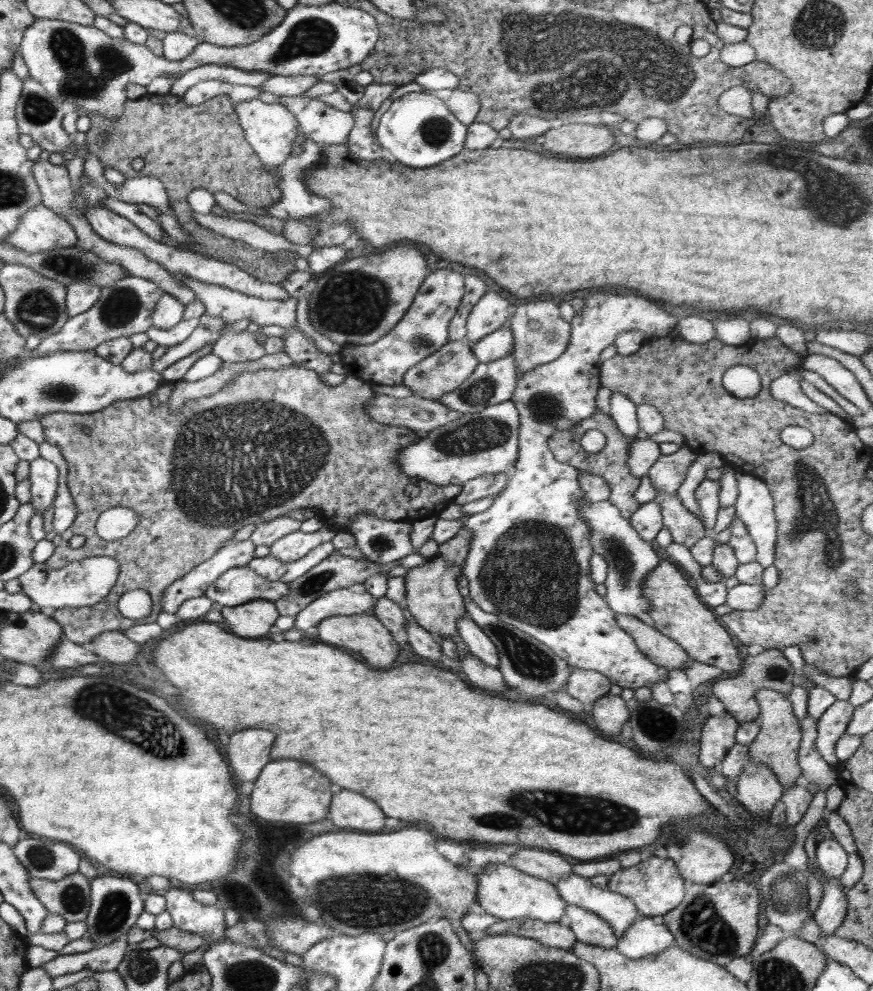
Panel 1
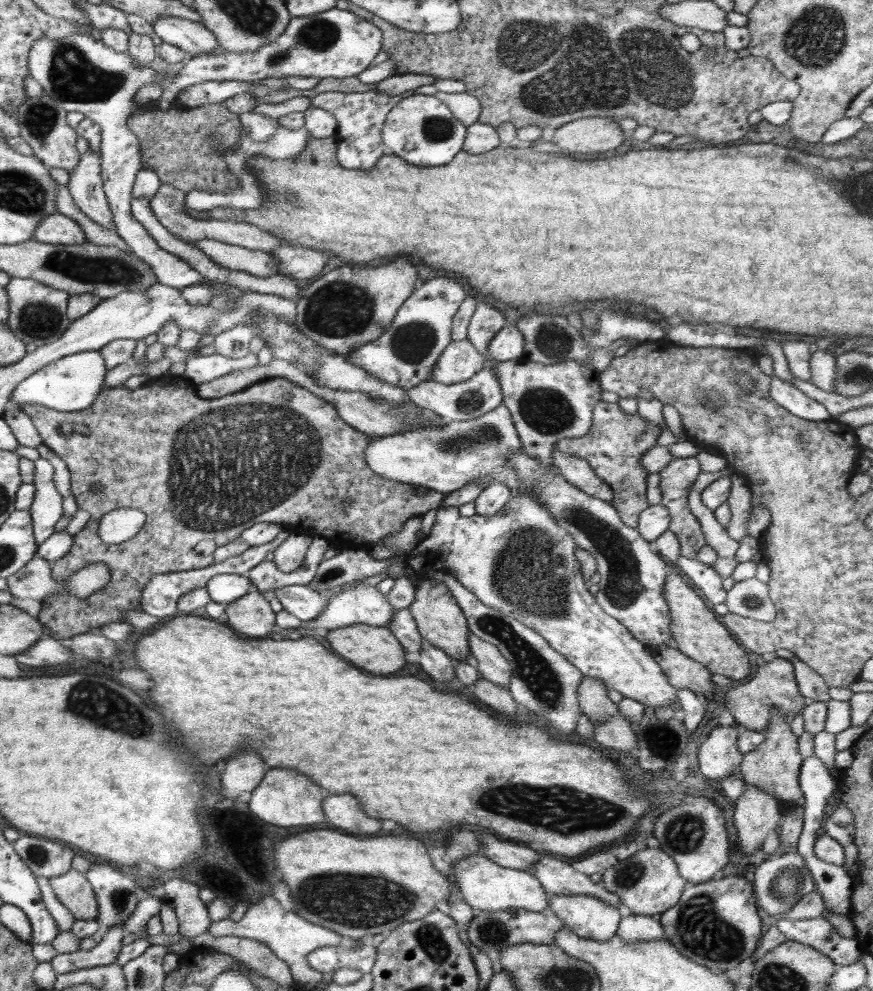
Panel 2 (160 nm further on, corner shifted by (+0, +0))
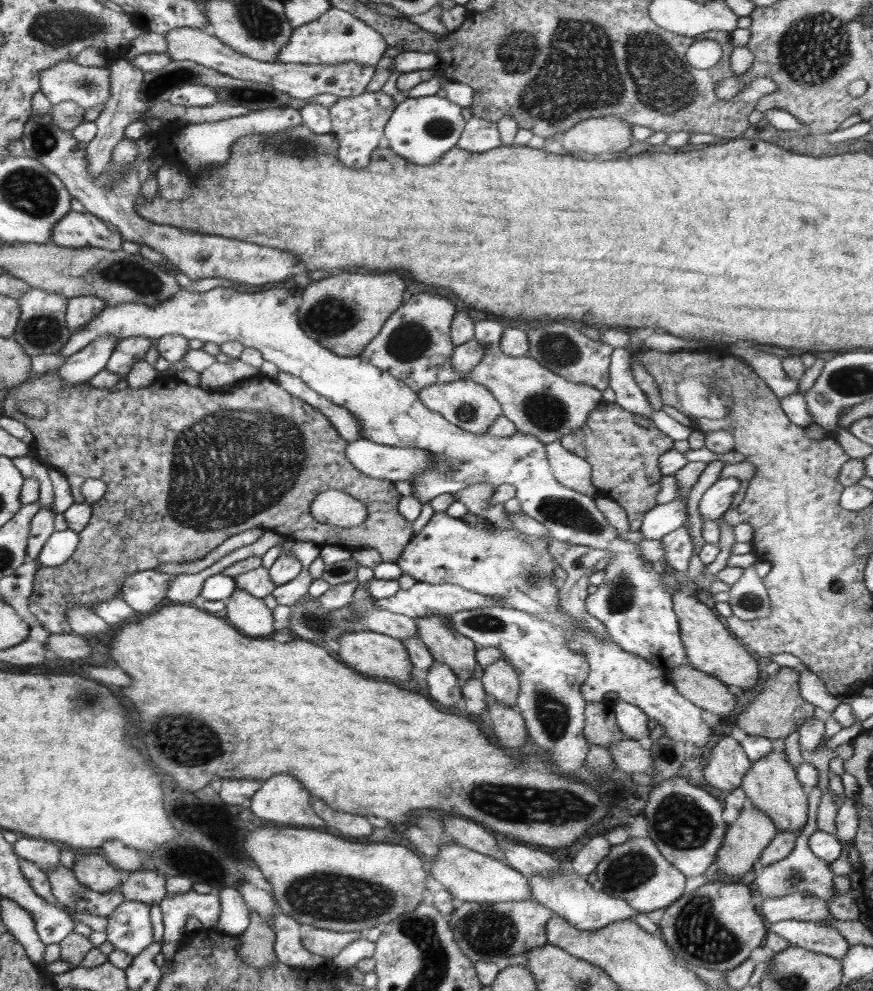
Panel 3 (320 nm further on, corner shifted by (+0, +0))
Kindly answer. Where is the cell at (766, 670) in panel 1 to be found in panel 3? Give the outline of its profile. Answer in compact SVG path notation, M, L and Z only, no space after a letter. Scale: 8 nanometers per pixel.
M781 666L774 674L770 675L764 684L764 689L738 716L736 725L747 735L760 736L766 739L787 738L808 719L814 717L814 705L806 702L800 696L799 672L793 668Z

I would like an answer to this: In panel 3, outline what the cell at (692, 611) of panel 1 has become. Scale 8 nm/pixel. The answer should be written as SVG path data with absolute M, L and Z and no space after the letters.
M677 590L673 594L673 611L679 620L679 631L686 651L686 662L716 677L727 686L744 690L754 688L760 680L756 656L753 655L726 627L725 620L692 595Z

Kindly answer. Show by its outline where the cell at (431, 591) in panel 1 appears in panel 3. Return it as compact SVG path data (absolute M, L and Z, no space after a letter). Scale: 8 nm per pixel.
M429 614L416 618L419 637L428 647L436 662L447 664L460 682L473 677L478 646L467 636L456 632L449 622L449 616Z

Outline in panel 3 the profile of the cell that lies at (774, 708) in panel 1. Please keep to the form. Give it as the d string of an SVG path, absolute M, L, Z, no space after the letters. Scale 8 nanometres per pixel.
M786 746L783 752L772 750L768 756L751 763L751 767L740 783L740 789L746 794L749 804L769 816L778 830L789 830L798 835L798 832L806 824L808 791L798 781L796 768L788 763Z

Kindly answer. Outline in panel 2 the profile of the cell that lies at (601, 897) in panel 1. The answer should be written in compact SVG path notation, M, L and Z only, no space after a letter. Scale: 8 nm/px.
M545 854L534 864L532 873L549 894L595 896L610 906L620 908L621 900L616 893L608 892L604 885L593 882L587 874L552 858L550 854Z

